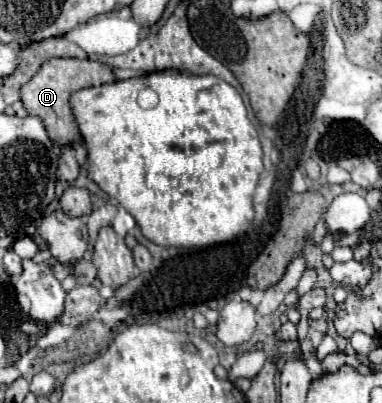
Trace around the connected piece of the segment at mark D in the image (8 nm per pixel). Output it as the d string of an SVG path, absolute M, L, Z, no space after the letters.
M50 58L38 68L38 72L32 76L32 80L20 88L20 98L22 98L22 104L28 110L28 114L42 120L50 140L56 142L58 146L68 146L78 136L78 128L76 128L76 122L70 112L70 104L68 104L70 94L80 88L98 86L98 84L106 84L112 80L114 80L112 68L104 66L100 62L76 60L76 58Z

